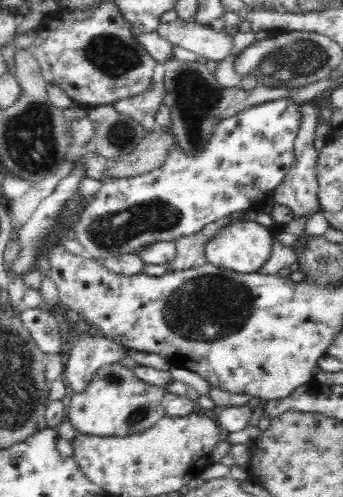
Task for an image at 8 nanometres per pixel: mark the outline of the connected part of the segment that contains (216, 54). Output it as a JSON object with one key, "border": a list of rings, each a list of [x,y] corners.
{"border":[[[180,17],[168,23],[160,23],[157,31],[170,44],[186,48],[204,61],[222,62],[232,54],[234,48],[235,31],[214,31],[211,26],[202,26]]]}

